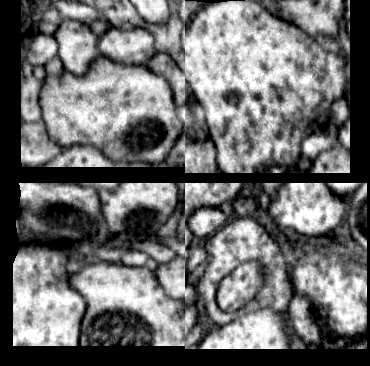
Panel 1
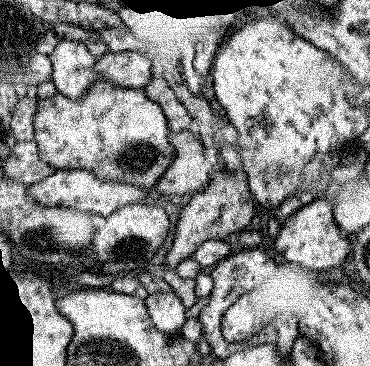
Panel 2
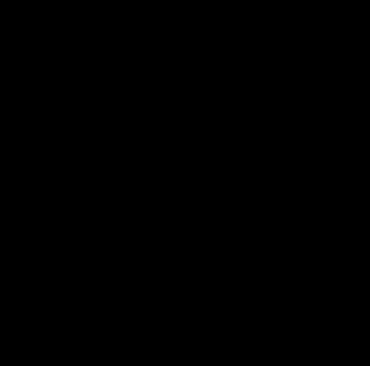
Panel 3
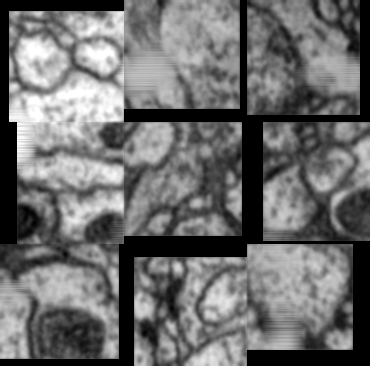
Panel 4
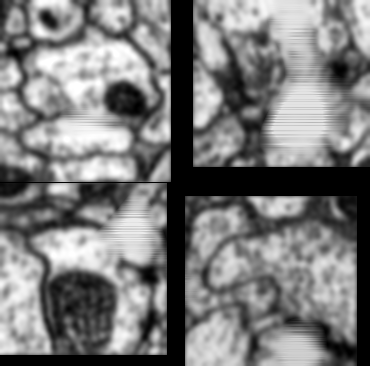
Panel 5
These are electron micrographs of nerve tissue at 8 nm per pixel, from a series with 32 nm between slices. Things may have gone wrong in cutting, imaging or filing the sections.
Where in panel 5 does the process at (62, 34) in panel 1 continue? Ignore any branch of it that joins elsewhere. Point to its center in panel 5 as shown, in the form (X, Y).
(53, 16)

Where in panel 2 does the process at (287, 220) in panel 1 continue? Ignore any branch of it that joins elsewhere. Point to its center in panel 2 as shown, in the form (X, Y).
(311, 240)

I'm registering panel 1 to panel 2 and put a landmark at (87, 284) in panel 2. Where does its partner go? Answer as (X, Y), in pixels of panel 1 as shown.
(96, 257)

